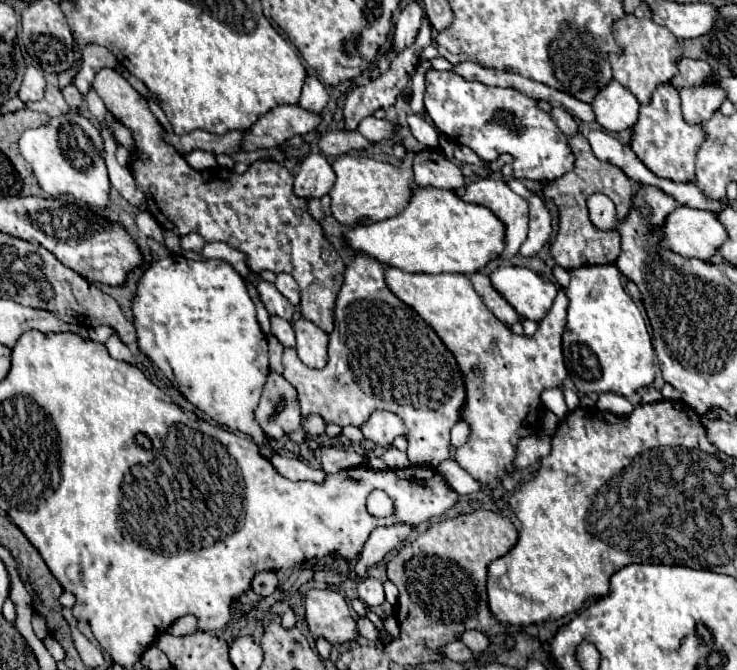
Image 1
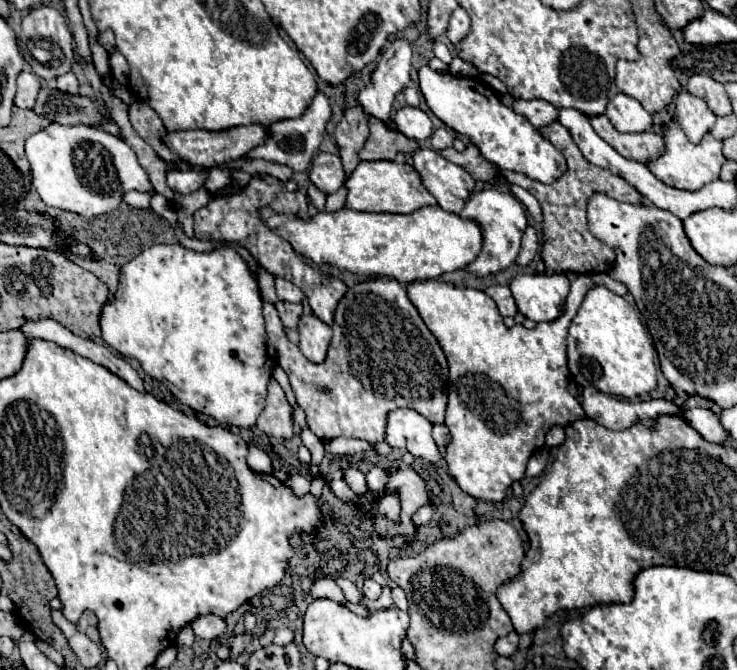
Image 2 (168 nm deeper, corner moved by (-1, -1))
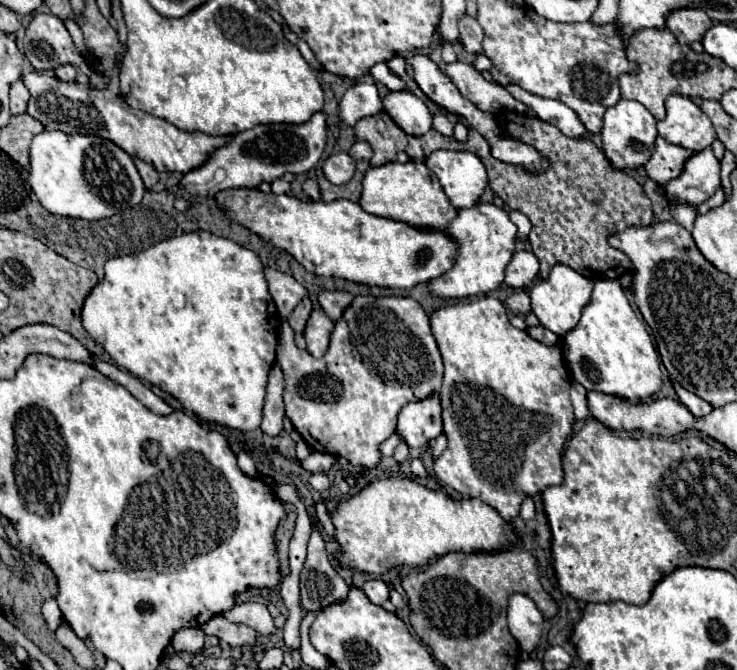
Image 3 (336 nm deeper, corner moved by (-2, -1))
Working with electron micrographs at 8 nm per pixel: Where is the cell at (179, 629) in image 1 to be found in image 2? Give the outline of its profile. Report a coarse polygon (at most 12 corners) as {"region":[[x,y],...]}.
{"region":[[213,614],[195,618],[197,638],[213,640],[225,632],[225,620]]}

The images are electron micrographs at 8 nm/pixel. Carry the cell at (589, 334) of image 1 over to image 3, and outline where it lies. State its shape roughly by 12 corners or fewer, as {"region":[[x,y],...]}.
{"region":[[618,280],[564,336],[572,378],[632,402],[662,388],[658,352]]}

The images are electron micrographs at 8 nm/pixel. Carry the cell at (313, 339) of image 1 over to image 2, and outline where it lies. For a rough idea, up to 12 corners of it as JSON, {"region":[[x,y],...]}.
{"region":[[301,316],[299,348],[321,364],[331,342],[331,328],[317,316]]}

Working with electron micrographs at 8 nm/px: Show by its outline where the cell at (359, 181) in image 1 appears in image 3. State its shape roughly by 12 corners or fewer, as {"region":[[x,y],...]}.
{"region":[[422,162],[364,176],[360,206],[374,216],[440,230],[458,216]]}

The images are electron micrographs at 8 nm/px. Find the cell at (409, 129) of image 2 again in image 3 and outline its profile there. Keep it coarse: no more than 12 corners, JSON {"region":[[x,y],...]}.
{"region":[[388,92],[384,110],[406,134],[422,136],[432,114],[416,94]]}

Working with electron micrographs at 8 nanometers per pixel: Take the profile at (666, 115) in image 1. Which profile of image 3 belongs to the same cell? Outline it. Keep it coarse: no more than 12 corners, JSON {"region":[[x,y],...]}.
{"region":[[712,148],[666,184],[678,204],[698,206],[720,188]]}

